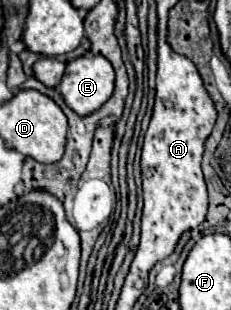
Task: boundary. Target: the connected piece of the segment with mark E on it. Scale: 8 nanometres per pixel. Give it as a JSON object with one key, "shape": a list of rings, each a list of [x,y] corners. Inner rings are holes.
{"shape":[[[84,54],[68,62],[58,90],[76,114],[88,116],[112,96],[114,68],[104,56]]]}

